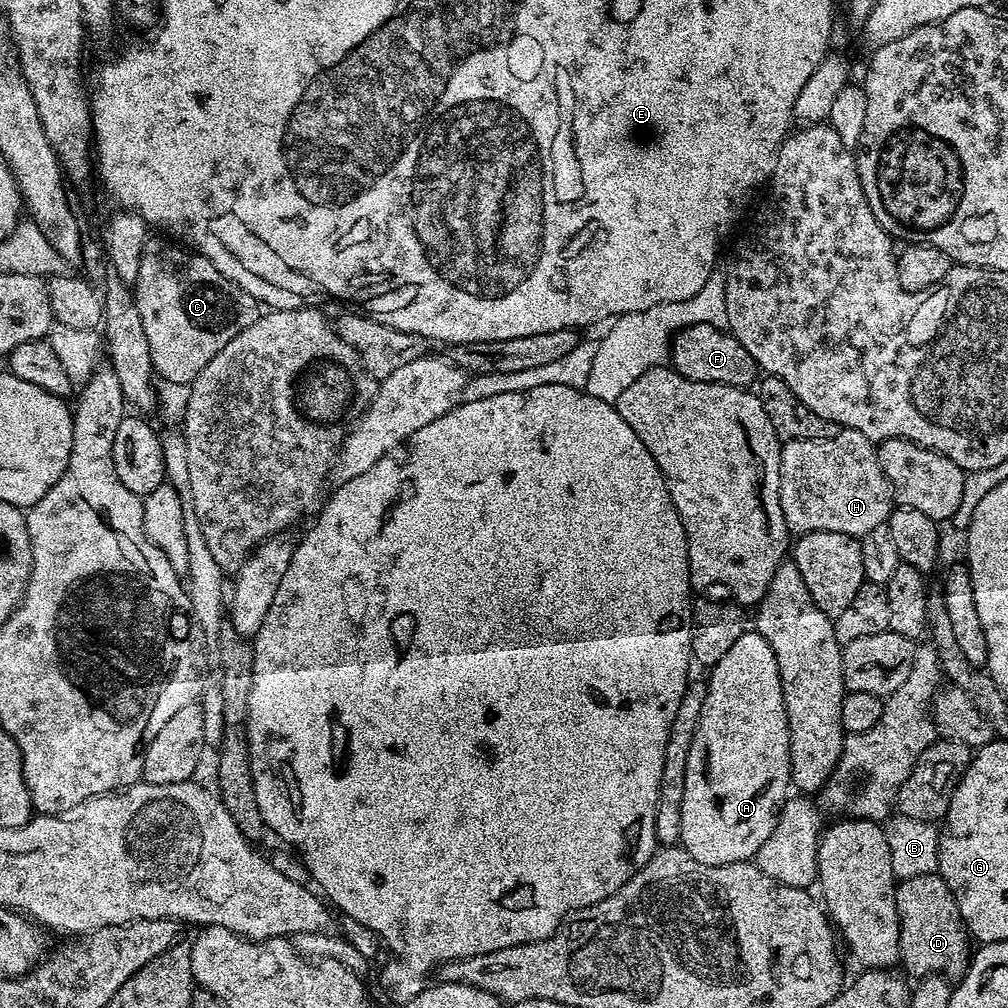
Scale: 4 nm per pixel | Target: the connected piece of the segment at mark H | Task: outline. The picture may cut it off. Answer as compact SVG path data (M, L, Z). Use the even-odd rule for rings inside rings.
M841 428L834 438L783 441L780 501L789 533L837 532L859 538L885 523L892 513L894 497L876 450L873 441L853 428Z

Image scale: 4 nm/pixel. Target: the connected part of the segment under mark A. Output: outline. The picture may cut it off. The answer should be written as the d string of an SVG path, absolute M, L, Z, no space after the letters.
M745 630L742 638L718 658L716 664L711 665L709 676L706 676L708 693L706 702L702 706L702 714L698 718L698 726L694 730L694 742L690 746L690 758L686 758L686 790L682 794L682 834L680 844L694 858L694 862L702 862L706 866L722 866L723 864L737 864L743 860L751 861L756 852L770 838L776 825L776 817L780 815L785 800L790 796L792 771L790 770L790 730L786 718L784 705L784 691L782 678L778 674L778 658L774 658L774 650L770 650L770 642L762 638L762 634L755 630Z

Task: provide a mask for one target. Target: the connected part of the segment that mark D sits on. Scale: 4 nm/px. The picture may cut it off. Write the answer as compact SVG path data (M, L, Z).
M939 871L900 880L896 885L896 909L900 927L900 964L909 977L923 978L933 973L949 978L964 975L974 944L954 894L940 877Z

